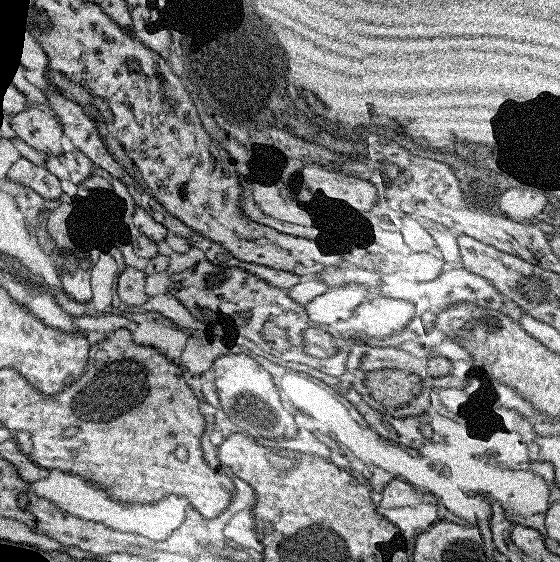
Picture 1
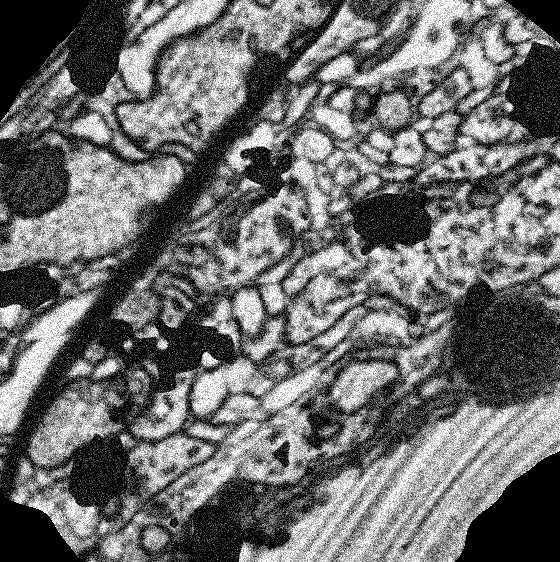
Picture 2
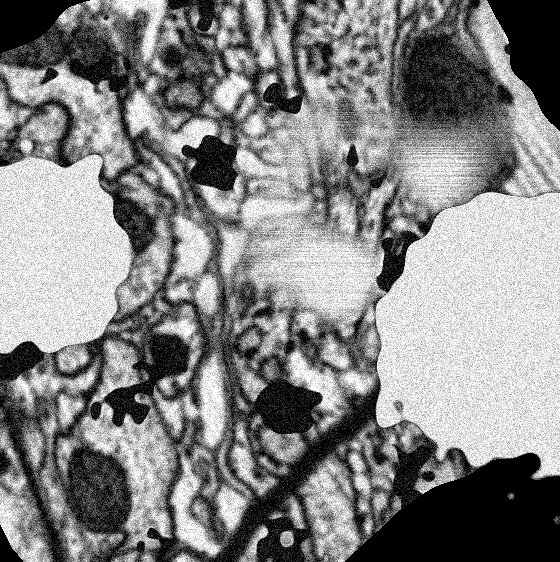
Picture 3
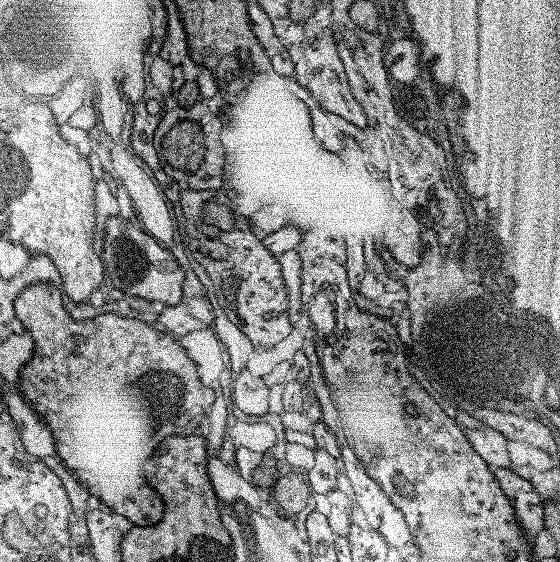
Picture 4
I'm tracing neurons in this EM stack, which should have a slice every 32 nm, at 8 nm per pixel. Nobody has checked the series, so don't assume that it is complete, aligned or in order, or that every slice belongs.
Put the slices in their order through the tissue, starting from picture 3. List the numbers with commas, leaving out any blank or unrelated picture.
3, 4, 2, 1

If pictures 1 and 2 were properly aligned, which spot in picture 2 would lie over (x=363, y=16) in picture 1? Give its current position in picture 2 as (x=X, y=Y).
(x=476, y=480)

